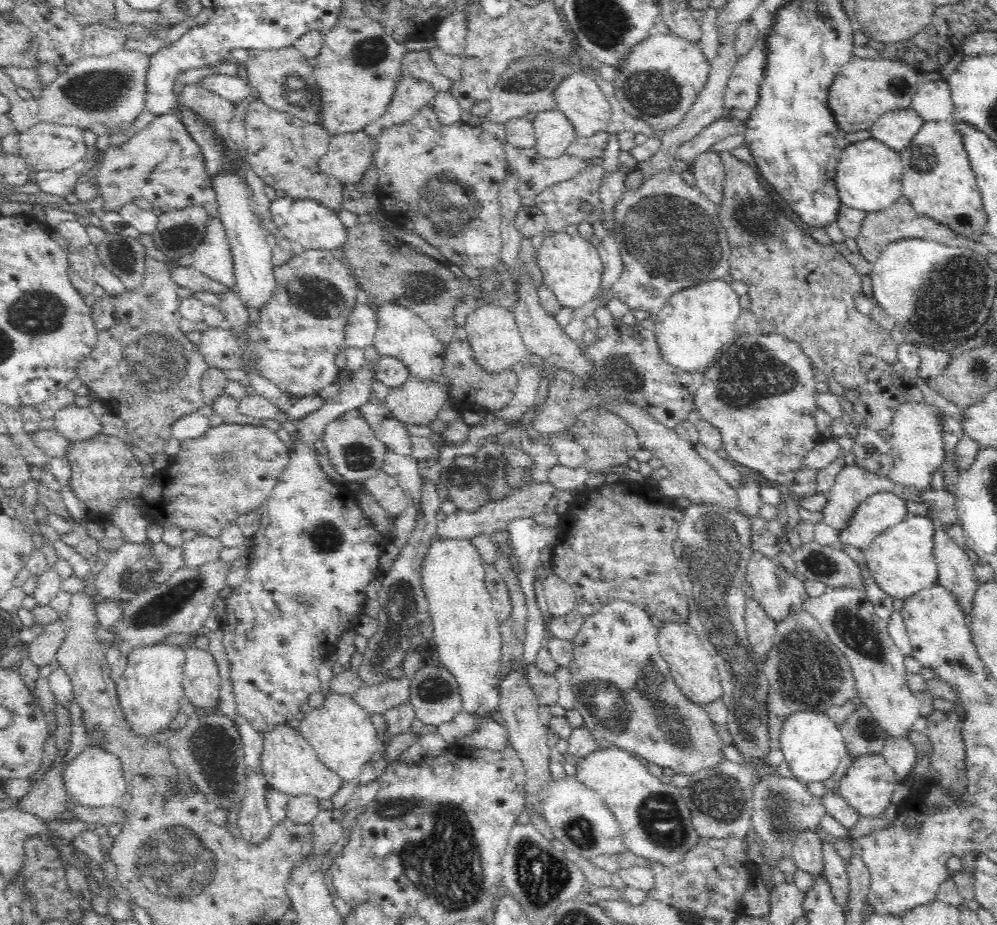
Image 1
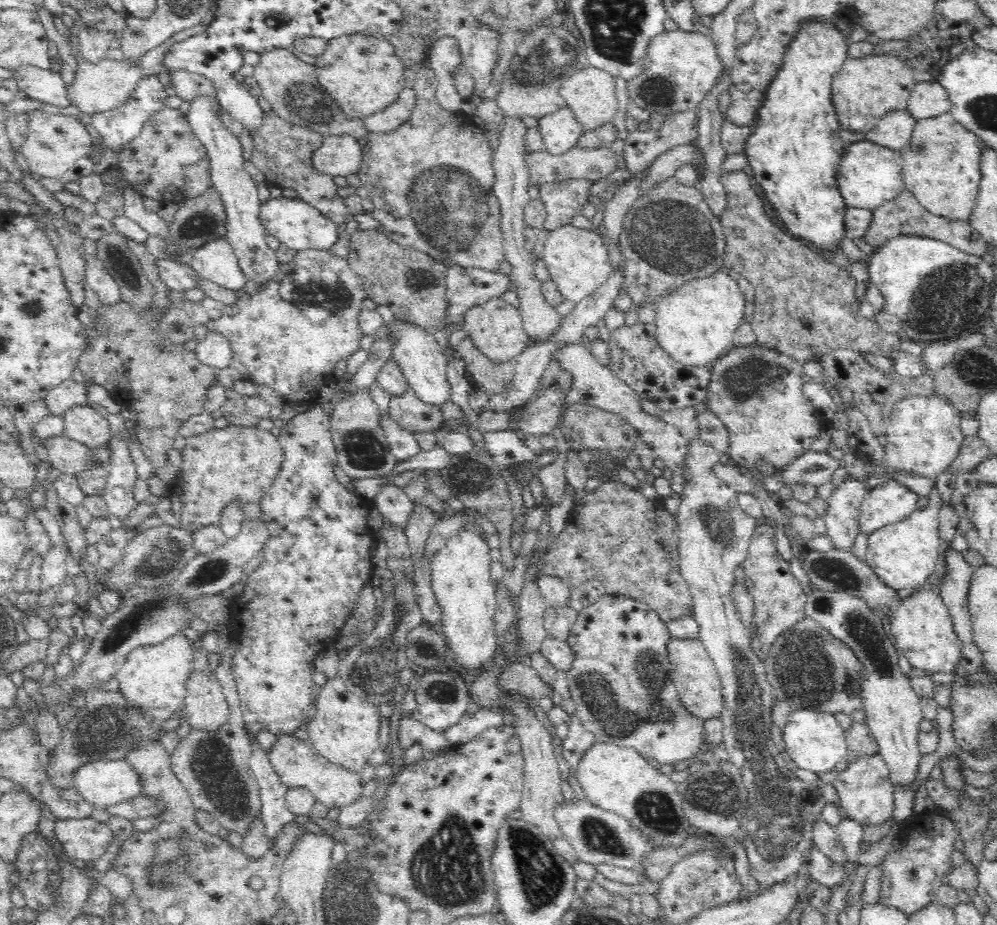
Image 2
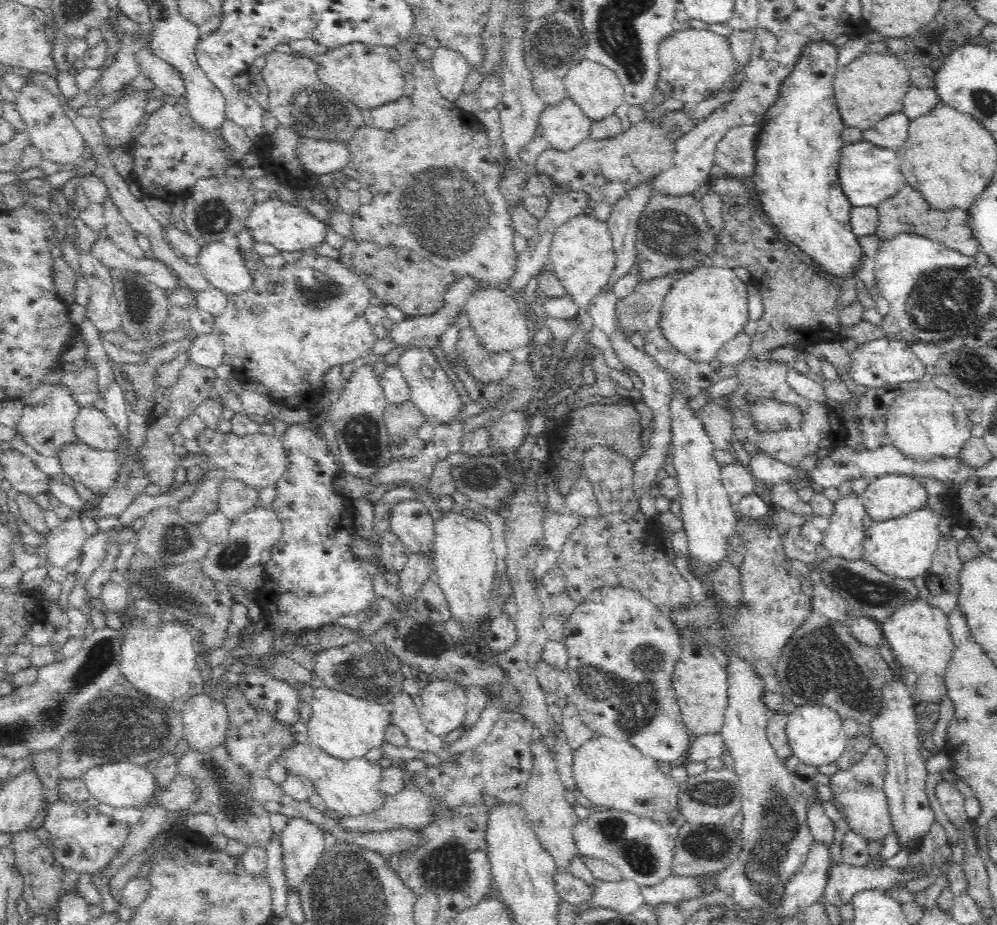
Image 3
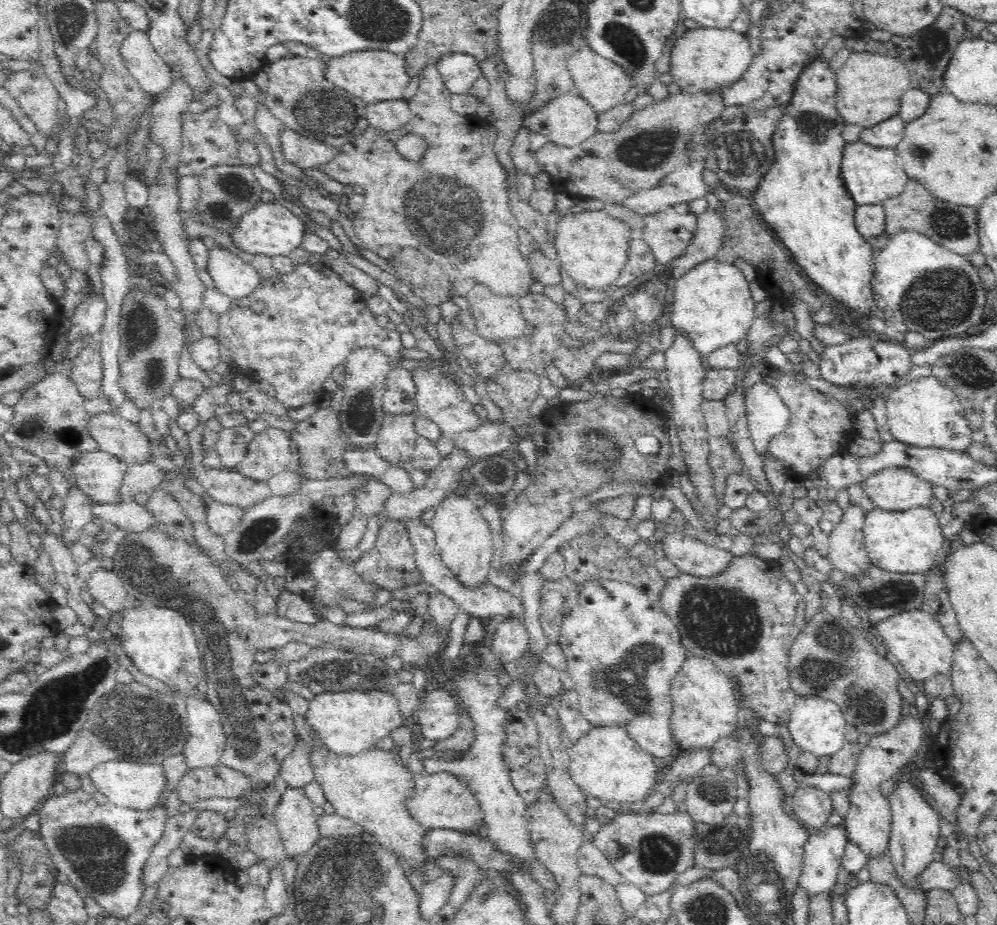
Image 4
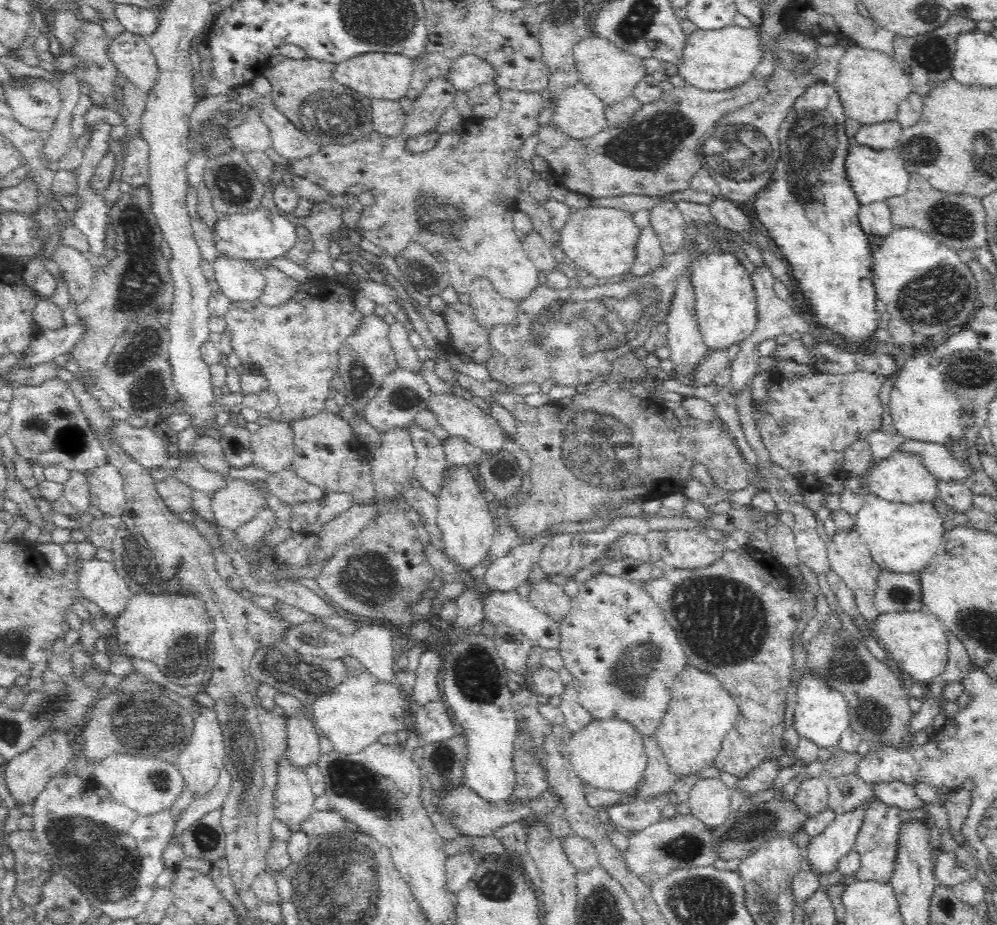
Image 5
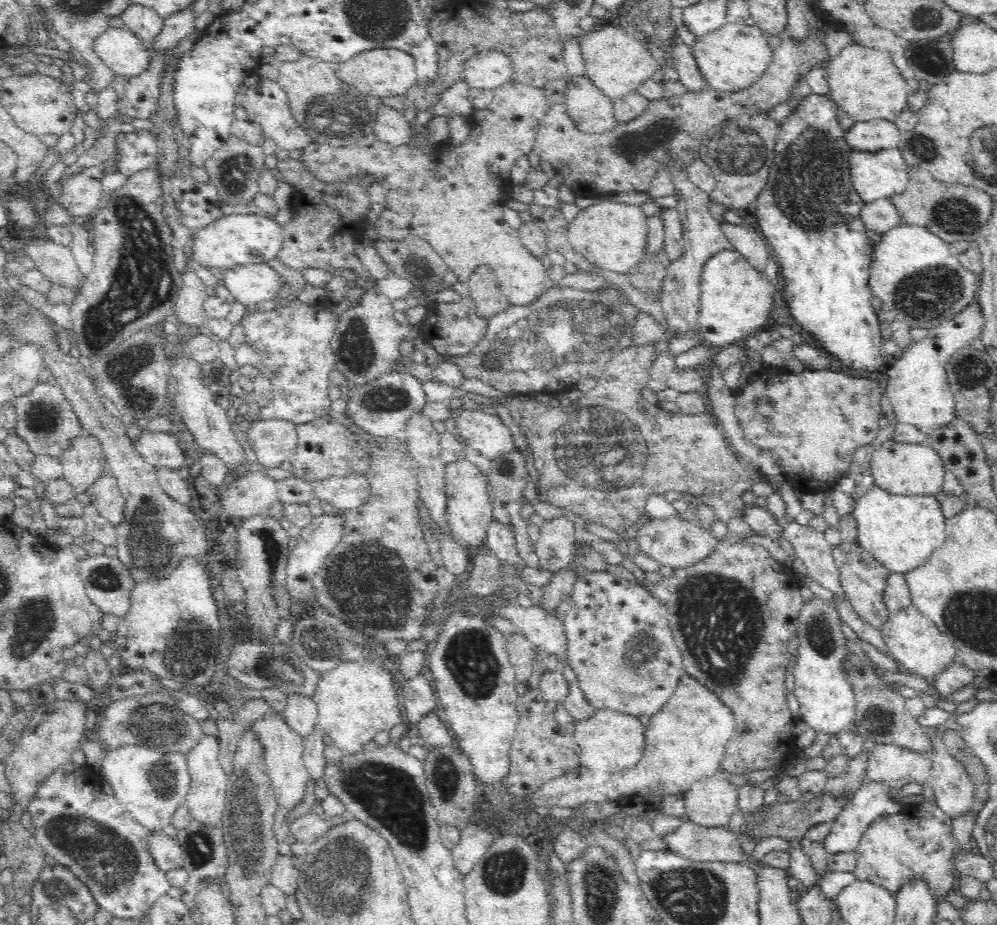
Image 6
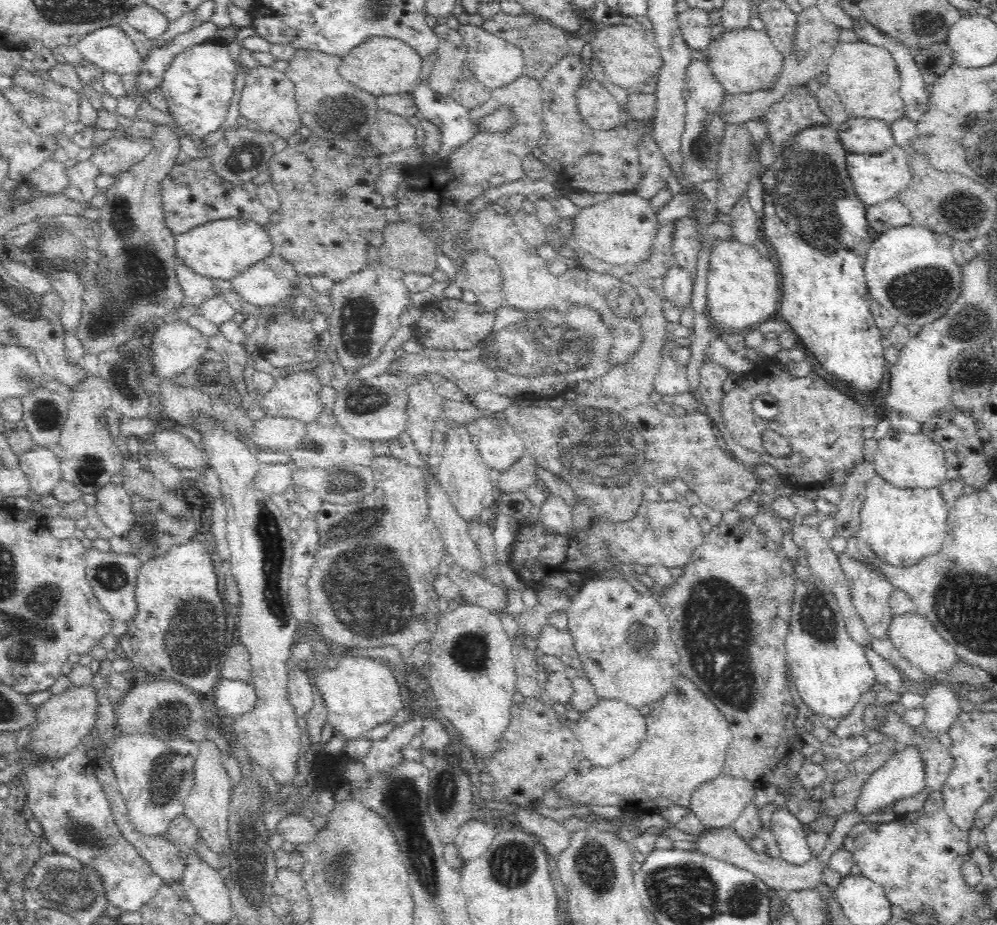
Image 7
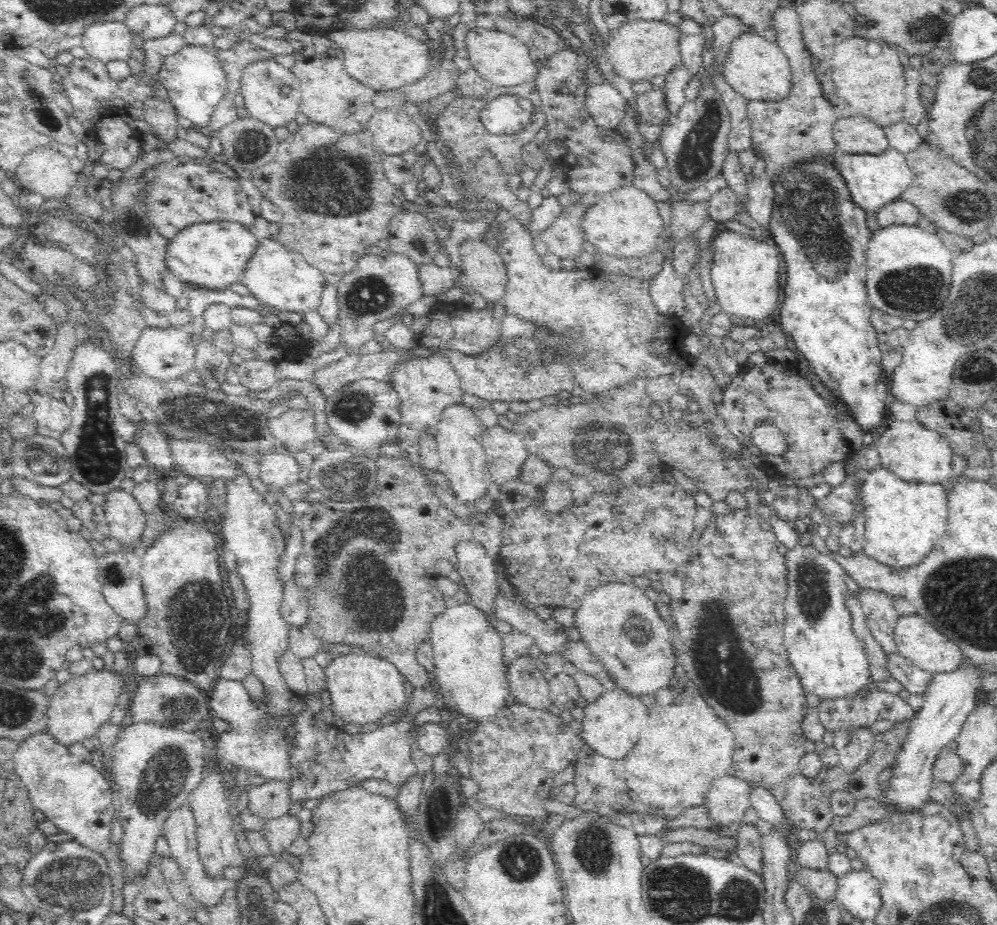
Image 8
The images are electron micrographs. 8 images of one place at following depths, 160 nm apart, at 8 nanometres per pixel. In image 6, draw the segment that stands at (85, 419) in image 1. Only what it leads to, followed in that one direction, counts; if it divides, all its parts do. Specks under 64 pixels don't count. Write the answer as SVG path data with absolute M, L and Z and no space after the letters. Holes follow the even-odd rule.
M143 430L134 441L134 447L144 460L157 466L171 469L187 468L186 454L180 448L178 438L170 432L149 432Z

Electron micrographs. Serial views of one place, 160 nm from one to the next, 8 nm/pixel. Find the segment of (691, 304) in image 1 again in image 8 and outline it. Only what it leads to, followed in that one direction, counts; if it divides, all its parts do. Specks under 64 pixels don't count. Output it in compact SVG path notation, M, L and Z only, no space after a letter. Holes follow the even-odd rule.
M727 229L719 230L711 244L714 246L711 282L721 314L752 318L759 324L766 322L779 304L778 274L783 272L784 267L780 248L773 241L758 240Z

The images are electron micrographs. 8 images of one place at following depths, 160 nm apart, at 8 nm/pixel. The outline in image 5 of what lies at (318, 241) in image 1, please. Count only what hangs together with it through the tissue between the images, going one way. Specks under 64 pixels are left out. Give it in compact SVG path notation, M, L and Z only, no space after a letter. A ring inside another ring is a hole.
M254 210L249 213L234 213L219 216L214 224L213 239L220 257L272 262L285 256L295 243L295 226L277 212Z

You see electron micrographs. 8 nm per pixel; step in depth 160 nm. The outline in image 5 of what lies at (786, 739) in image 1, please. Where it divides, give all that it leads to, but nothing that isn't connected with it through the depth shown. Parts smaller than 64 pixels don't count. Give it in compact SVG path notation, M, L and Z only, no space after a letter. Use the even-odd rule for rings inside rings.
M806 670L798 684L795 700L794 729L800 736L806 736L819 748L838 747L841 735L851 726L851 712L846 697L834 689L825 678L813 670Z

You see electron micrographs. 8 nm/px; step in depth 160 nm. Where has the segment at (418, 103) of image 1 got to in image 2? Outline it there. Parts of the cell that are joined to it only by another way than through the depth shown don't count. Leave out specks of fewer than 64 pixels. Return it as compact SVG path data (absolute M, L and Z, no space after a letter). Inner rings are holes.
M404 88L398 99L386 105L380 113L366 116L363 119L365 128L370 132L392 132L405 124L415 108L415 92L412 88Z

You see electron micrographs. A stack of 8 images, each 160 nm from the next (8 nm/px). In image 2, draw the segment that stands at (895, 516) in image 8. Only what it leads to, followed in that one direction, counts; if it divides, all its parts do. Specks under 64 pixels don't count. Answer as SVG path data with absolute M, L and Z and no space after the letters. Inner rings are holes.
M936 486L932 494L928 494L927 507L911 512L904 520L874 529L869 534L865 561L891 588L895 590L920 588L934 572L938 560L938 548L942 545L938 515L942 506L941 501Z

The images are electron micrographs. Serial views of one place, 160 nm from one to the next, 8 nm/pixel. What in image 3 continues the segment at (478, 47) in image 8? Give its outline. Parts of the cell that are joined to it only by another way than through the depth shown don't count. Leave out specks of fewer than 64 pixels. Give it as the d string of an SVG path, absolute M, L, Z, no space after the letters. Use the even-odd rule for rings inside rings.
M440 47L431 58L438 91L452 101L463 93L470 72L476 68L462 54Z

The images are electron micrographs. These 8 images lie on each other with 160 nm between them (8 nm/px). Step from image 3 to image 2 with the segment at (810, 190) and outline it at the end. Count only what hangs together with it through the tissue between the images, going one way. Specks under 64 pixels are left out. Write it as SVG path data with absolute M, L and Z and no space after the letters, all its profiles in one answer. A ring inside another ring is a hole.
M808 22L800 28L796 38L786 52L784 64L772 84L766 90L766 98L758 115L751 125L752 134L748 138L744 156L747 158L747 171L766 194L766 200L774 208L775 218L780 220L782 229L788 234L810 242L824 255L836 252L846 236L845 212L847 204L837 184L837 170L842 154L840 132L842 126L836 118L832 102L832 76L842 70L847 58L846 39L836 26Z

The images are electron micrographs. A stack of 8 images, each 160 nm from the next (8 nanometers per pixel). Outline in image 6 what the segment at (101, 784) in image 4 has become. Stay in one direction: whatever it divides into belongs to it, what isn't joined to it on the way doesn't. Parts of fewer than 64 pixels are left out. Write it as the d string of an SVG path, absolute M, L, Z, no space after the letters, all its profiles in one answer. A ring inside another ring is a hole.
M124 744L105 754L100 769L116 798L140 826L150 833L172 827L174 812L185 804L190 790L190 771L184 752L160 752L142 744Z

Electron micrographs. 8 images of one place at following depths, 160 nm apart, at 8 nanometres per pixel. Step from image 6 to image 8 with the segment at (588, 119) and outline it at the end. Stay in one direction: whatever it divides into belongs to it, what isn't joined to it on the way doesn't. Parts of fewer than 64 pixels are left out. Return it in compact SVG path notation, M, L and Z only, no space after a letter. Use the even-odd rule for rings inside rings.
M607 80L588 84L586 109L596 125L617 130L626 118L626 99Z

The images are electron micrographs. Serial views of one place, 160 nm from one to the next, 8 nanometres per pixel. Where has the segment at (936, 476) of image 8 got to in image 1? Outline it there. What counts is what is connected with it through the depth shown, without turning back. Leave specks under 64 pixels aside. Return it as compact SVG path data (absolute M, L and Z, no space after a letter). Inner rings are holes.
M878 491L858 505L850 526L839 533L840 541L866 550L885 529L904 520L909 513L906 499L898 493Z

